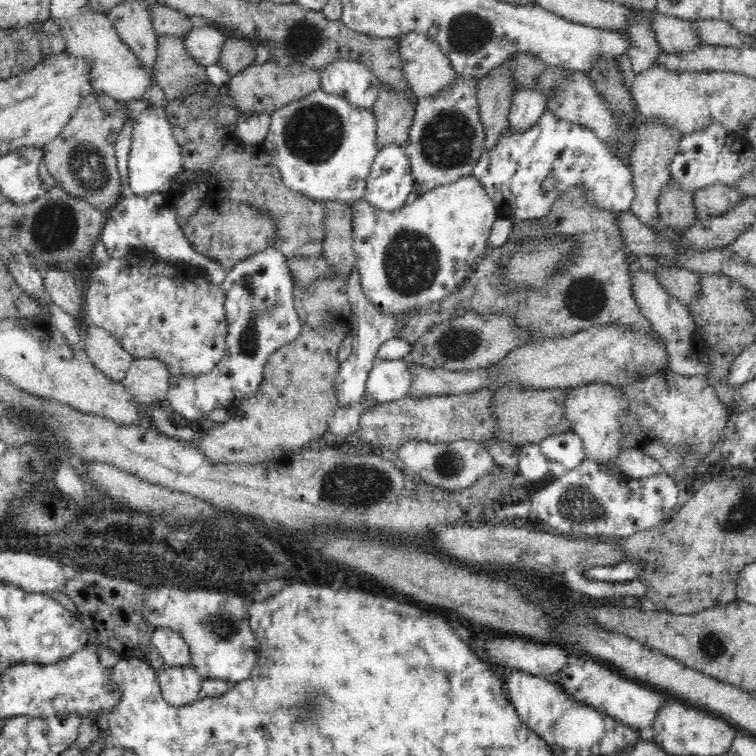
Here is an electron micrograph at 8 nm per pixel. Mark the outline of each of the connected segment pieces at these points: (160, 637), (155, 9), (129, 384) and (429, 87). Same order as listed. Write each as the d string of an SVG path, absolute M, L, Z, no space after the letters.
M156 630L151 639L160 659L168 666L190 666L191 650L187 643L172 630Z
M161 3L151 7L156 36L184 36L199 21Z
M153 356L133 360L121 381L139 404L155 404L168 396L171 376L167 366Z
M408 32L400 34L398 45L400 45L400 56L402 57L402 68L409 87L413 90L413 96L418 101L422 98L430 98L440 94L442 90L448 90L454 84L457 76L452 68L451 60L439 49L439 46L421 32Z

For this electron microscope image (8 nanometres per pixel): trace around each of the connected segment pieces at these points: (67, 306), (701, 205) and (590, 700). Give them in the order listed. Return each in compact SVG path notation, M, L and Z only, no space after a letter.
M44 270L44 288L48 299L56 306L65 310L70 316L78 318L84 294L76 288L76 280L64 270Z
M726 185L700 188L693 194L697 219L717 218L739 206L745 199L738 189Z
M582 658L572 660L560 670L558 678L556 684L559 684L570 698L578 702L579 706L588 705L599 713L606 713L615 721L646 734L649 733L662 704L665 702L664 697L657 692L656 688L639 686L635 680L616 674L610 667L604 668L602 664L592 660L583 660Z

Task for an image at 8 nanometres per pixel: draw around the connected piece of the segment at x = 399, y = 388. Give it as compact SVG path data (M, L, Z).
M406 357L386 361L376 358L368 373L365 392L380 403L406 397L411 385L409 366L412 363L412 359Z

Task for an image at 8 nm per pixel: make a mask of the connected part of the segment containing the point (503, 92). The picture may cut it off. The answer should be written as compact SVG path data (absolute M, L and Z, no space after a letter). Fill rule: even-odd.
M511 55L478 80L479 115L486 132L483 154L495 150L509 128L507 116L516 90L511 75L514 67Z

